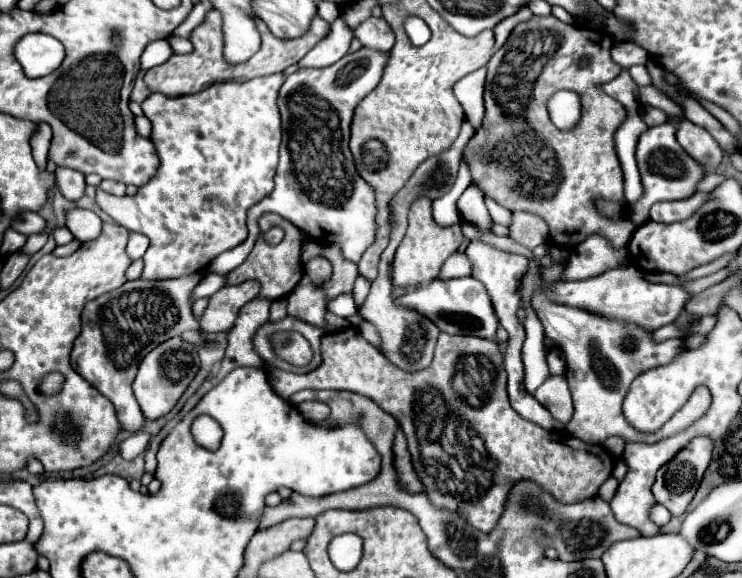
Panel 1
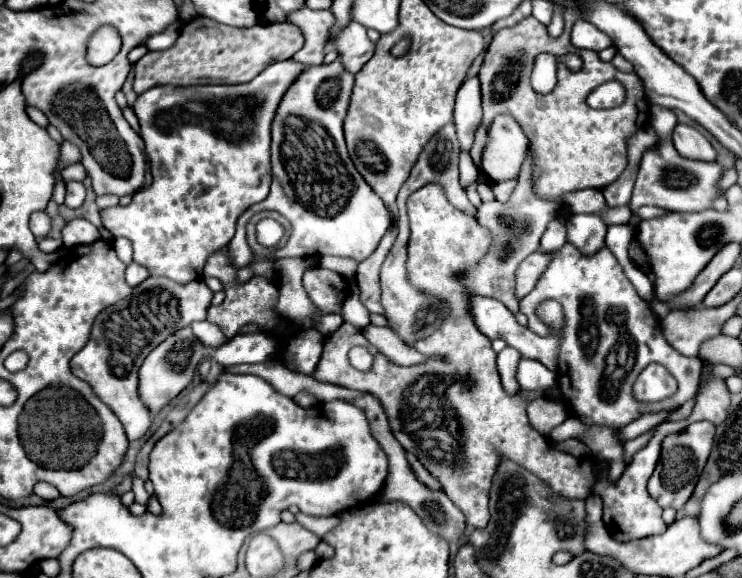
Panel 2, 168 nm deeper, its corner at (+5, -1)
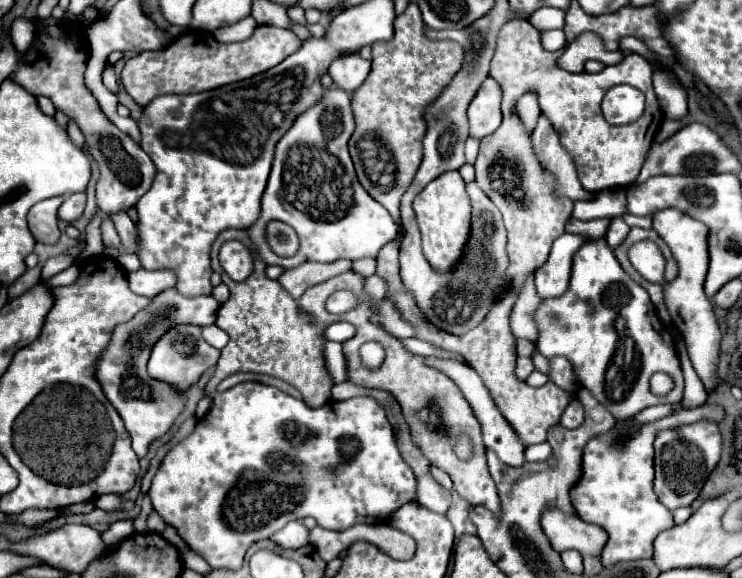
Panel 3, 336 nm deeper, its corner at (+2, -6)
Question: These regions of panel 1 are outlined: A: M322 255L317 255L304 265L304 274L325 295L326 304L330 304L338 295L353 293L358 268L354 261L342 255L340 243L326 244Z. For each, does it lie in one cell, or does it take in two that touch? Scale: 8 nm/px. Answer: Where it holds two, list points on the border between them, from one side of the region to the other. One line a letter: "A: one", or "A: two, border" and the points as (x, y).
A: two, border (322, 255), (330, 262), (331, 274), (316, 286)

